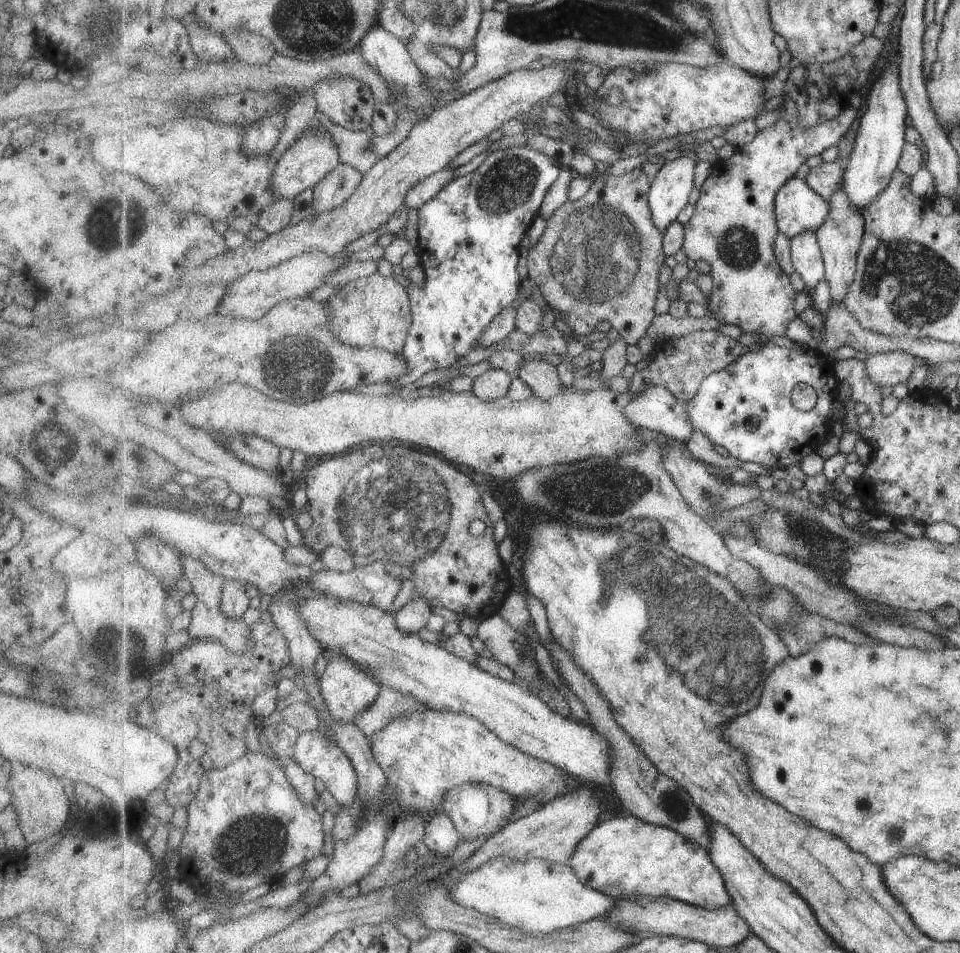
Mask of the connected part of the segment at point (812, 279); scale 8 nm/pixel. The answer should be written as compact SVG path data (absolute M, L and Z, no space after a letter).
M805 231L792 238L792 259L807 291L812 292L826 278L826 264L815 231Z

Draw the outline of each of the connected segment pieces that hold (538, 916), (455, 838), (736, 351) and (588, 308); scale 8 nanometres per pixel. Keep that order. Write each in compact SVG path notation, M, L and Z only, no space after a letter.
M509 857L492 858L457 881L449 888L449 894L451 900L464 907L494 916L536 935L602 918L616 905L612 896L587 886L571 864L544 858L528 861Z
M439 811L429 818L423 841L430 848L431 854L444 858L457 848L463 838L454 820L447 813Z
M717 330L695 331L685 337L675 337L671 344L670 349L669 344L664 344L664 350L657 352L655 361L634 373L629 386L631 393L635 395L650 386L664 386L686 404L698 393L706 376L727 368L745 352L736 339Z
M638 166L622 176L599 177L579 200L567 201L551 216L545 236L529 250L529 278L537 284L551 310L561 312L574 335L591 334L599 322L607 320L627 344L637 344L657 316L660 272L667 255L664 232L655 226L650 207L651 187L649 176Z

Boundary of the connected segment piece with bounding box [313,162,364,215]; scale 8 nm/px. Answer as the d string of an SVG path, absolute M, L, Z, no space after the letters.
M339 163L314 187L314 214L343 206L363 182L364 174L349 163Z

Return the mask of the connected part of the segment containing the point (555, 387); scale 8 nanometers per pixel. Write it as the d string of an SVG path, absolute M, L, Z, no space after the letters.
M543 359L526 361L520 370L520 377L531 385L539 398L549 400L564 392L557 365L553 366Z

